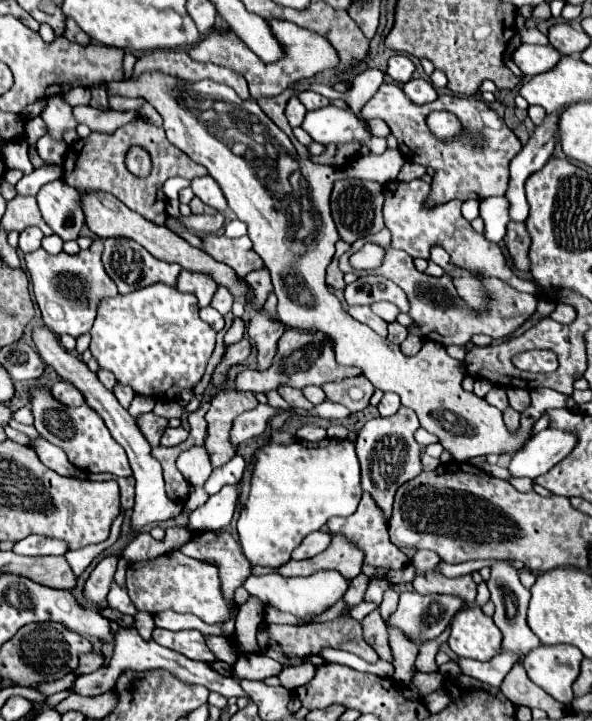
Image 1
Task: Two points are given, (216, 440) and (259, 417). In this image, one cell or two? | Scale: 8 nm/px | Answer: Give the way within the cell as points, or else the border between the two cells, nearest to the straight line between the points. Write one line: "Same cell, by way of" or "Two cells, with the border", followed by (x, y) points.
Two cells, with the border (238, 449), (233, 445), (232, 442), (232, 428), (234, 422), (243, 413), (256, 409), (260, 404)

